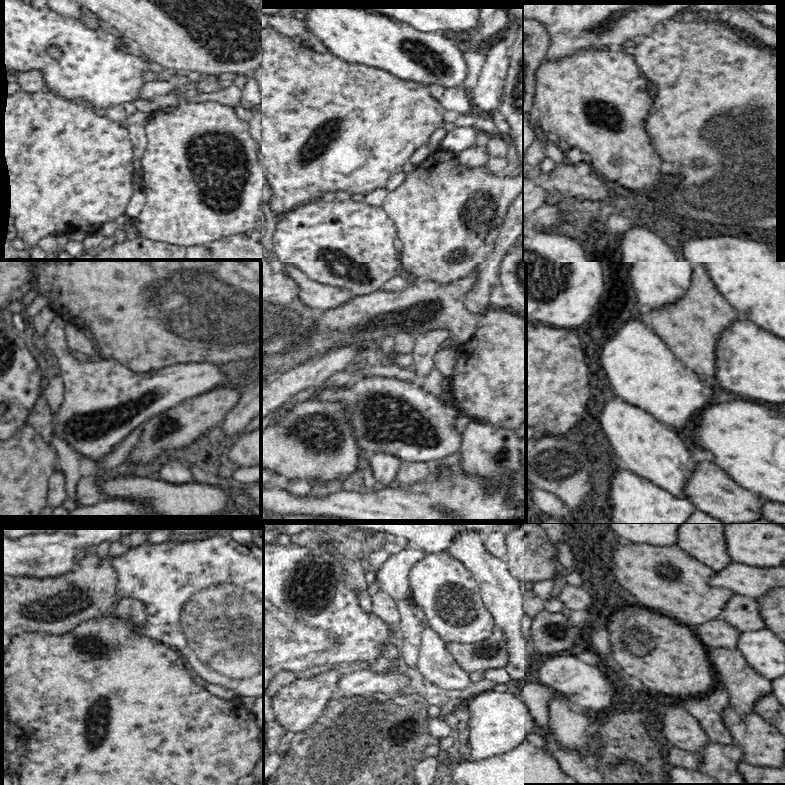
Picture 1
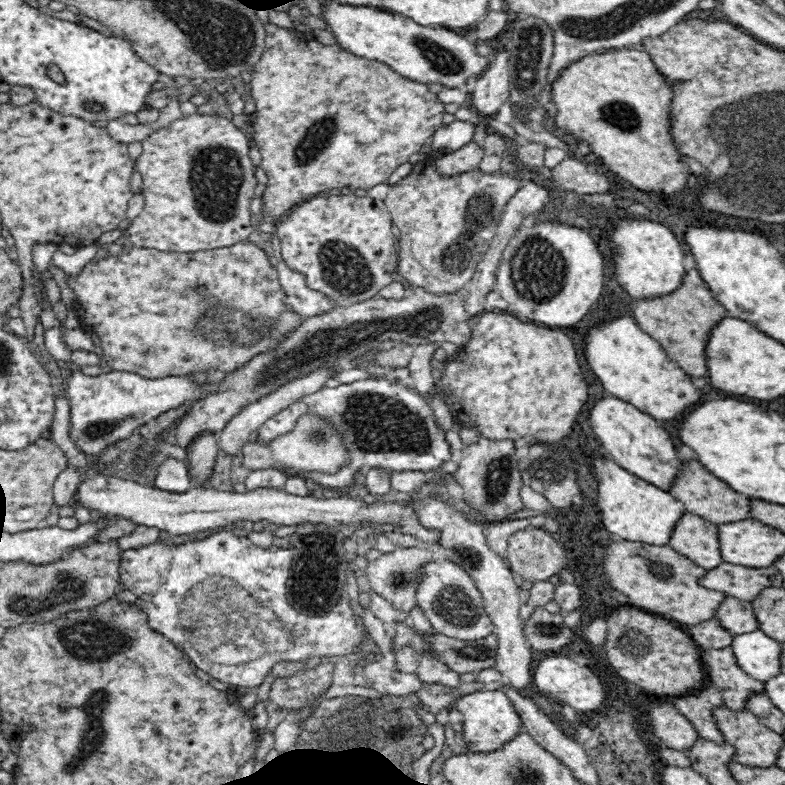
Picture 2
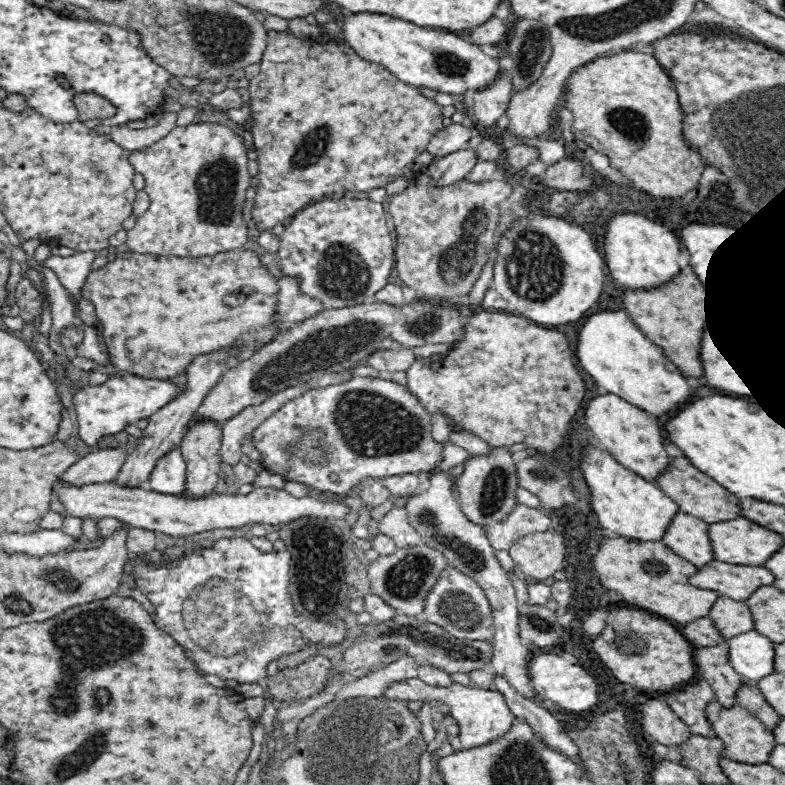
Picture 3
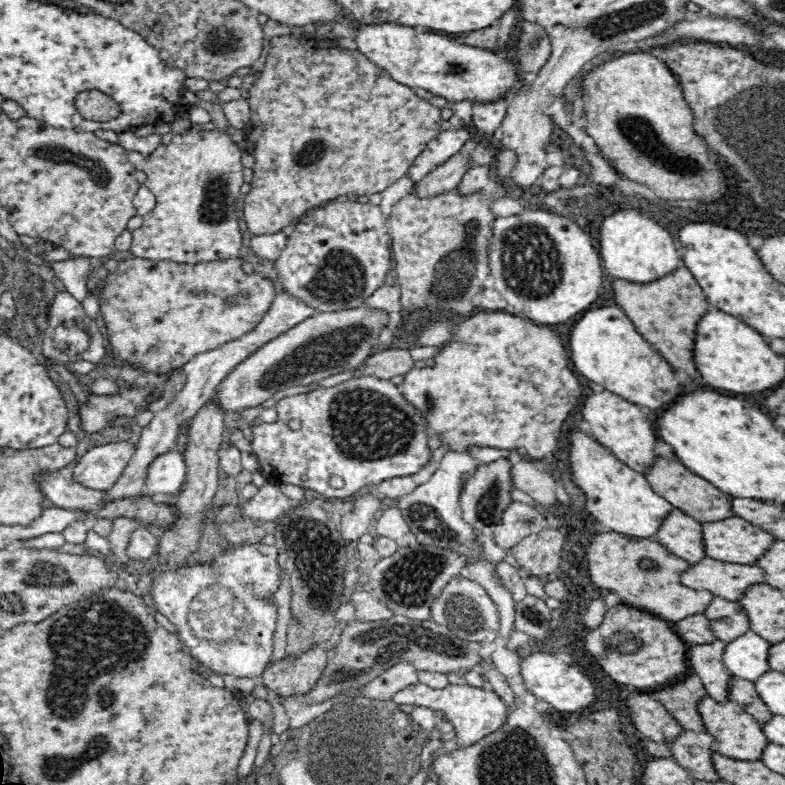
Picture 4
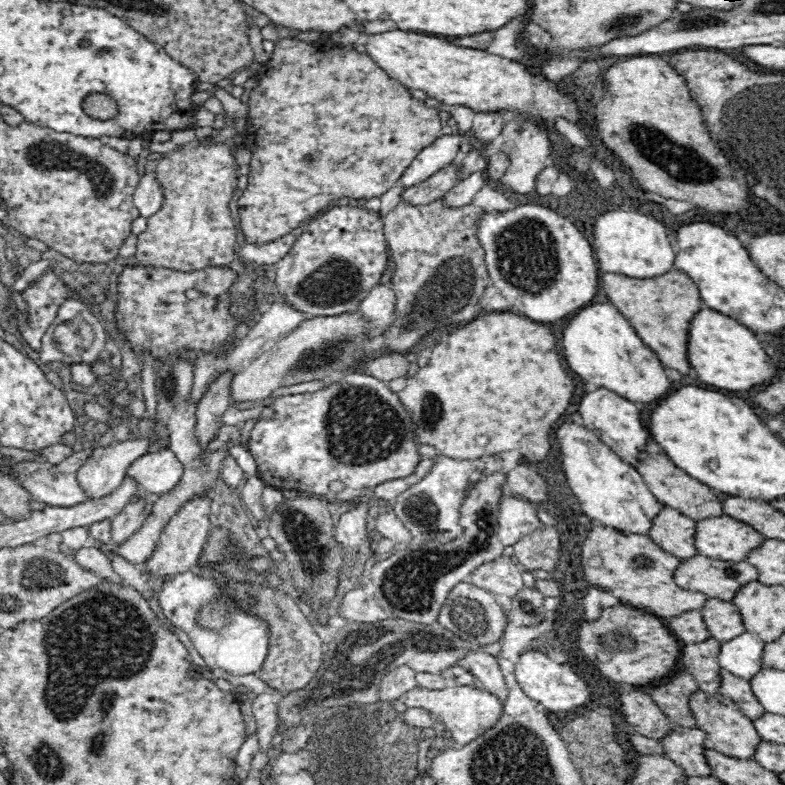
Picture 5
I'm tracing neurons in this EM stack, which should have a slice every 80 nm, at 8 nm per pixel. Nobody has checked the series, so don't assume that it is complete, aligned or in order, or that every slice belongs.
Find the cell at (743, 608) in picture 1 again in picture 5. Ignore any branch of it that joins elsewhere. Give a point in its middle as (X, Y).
(724, 621)

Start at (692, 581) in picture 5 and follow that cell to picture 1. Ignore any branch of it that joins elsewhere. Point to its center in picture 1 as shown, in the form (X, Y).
(746, 581)

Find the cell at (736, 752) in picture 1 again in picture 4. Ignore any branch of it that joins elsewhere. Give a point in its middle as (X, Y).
(695, 750)

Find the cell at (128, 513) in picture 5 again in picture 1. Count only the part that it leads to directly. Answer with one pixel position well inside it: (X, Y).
(12, 605)

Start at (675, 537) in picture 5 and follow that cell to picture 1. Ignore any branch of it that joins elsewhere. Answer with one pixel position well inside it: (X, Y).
(704, 537)

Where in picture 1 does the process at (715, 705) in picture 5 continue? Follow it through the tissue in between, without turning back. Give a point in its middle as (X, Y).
(764, 746)

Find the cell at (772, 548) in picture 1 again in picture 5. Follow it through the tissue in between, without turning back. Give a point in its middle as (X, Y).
(721, 538)

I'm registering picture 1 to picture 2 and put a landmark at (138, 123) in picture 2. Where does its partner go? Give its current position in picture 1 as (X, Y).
(143, 118)

